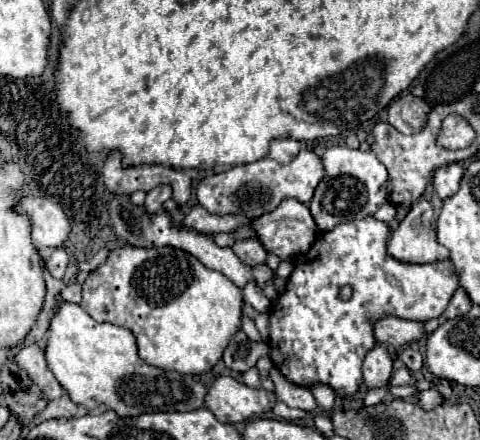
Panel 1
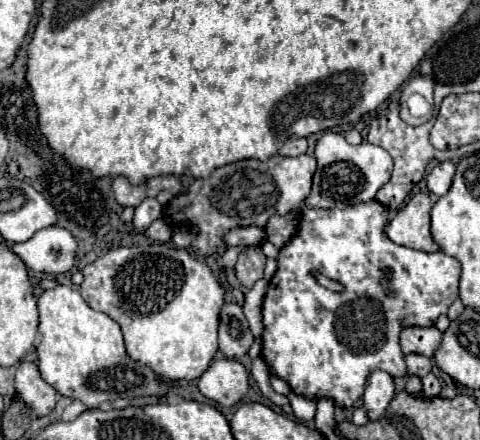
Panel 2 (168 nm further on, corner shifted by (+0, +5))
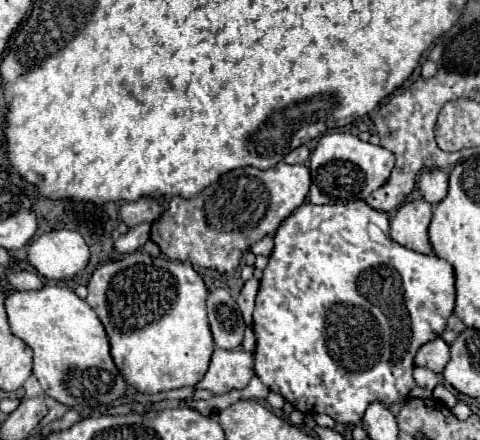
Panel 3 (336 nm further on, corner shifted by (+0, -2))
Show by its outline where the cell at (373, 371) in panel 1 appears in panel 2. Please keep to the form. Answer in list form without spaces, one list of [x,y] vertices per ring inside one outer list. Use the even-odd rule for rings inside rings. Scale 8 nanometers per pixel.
[[[377,370],[367,378],[363,408],[367,410],[369,420],[381,420],[385,416],[385,410],[393,400],[393,390],[395,390],[393,378],[387,372]]]

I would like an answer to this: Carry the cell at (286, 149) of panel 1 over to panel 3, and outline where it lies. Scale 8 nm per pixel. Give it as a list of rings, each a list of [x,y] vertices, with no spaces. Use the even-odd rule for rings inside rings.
[[[301,145],[301,147],[297,147],[297,149],[293,149],[287,157],[285,157],[285,163],[307,163],[307,159],[309,159],[309,149],[305,147],[305,145]]]

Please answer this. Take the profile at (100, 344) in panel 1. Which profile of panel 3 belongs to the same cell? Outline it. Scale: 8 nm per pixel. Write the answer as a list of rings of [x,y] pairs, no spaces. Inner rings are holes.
[[[45,285],[39,291],[11,293],[5,301],[5,307],[7,307],[11,331],[19,339],[23,339],[33,351],[33,375],[39,379],[41,389],[47,397],[53,397],[59,403],[73,407],[73,409],[113,405],[125,397],[127,381],[123,373],[117,369],[117,365],[113,363],[111,345],[103,329],[103,323],[99,321],[97,313],[83,299],[79,299],[71,289],[57,287],[57,285]]]

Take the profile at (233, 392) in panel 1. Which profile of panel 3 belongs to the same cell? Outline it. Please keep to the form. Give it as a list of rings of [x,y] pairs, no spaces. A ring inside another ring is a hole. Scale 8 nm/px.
[[[215,349],[209,371],[197,383],[197,389],[207,389],[213,395],[223,395],[233,389],[245,389],[255,375],[253,367],[253,355],[247,351]]]

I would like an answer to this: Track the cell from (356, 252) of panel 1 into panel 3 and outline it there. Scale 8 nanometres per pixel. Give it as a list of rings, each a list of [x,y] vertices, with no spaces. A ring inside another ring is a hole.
[[[351,201],[347,205],[313,205],[303,203],[299,209],[295,209],[277,229],[275,233],[275,249],[269,257],[269,265],[263,271],[257,305],[253,313],[253,333],[257,337],[257,349],[255,349],[255,373],[257,377],[275,393],[281,393],[291,405],[295,405],[301,413],[325,413],[333,417],[337,423],[359,423],[363,417],[363,411],[369,403],[381,401],[385,405],[391,405],[395,401],[407,399],[409,391],[415,387],[413,381],[413,357],[415,351],[431,341],[437,339],[449,315],[455,309],[455,271],[453,267],[437,257],[437,255],[421,255],[411,249],[405,249],[391,241],[387,235],[389,219],[385,213],[375,211],[365,201]]]

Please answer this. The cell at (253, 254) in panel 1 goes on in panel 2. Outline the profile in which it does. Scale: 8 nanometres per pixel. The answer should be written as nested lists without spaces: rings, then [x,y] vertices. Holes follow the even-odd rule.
[[[251,246],[239,256],[239,260],[235,264],[235,274],[245,288],[251,288],[259,278],[263,278],[265,260],[267,258],[259,246]]]

